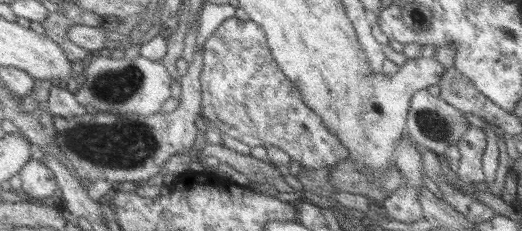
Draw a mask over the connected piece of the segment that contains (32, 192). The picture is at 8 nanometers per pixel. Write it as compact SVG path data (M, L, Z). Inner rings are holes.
M32 158L17 174L21 180L18 193L28 202L35 203L41 198L47 198L57 187L53 174L41 162Z

